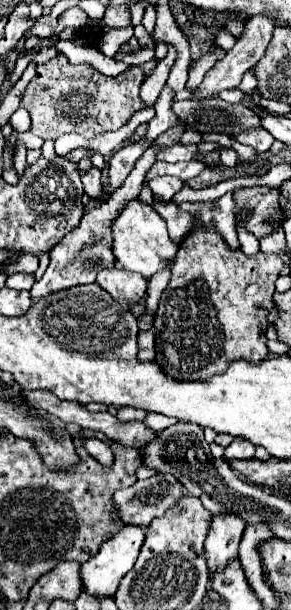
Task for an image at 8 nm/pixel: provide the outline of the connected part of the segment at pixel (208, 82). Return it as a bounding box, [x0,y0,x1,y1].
[196,16,274,100]

